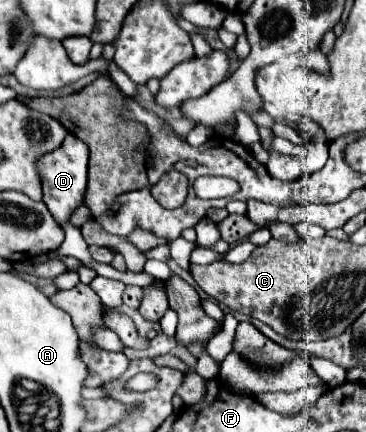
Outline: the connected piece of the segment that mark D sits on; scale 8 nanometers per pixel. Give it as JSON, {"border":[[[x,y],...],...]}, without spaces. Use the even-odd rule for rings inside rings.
{"border":[[[67,134],[63,144],[57,150],[53,150],[37,160],[37,172],[39,172],[41,184],[43,184],[43,202],[47,204],[49,212],[53,214],[53,218],[59,224],[63,224],[63,220],[69,220],[71,212],[81,204],[81,200],[85,196],[87,160],[89,160],[87,144],[81,142],[73,134]]]}

